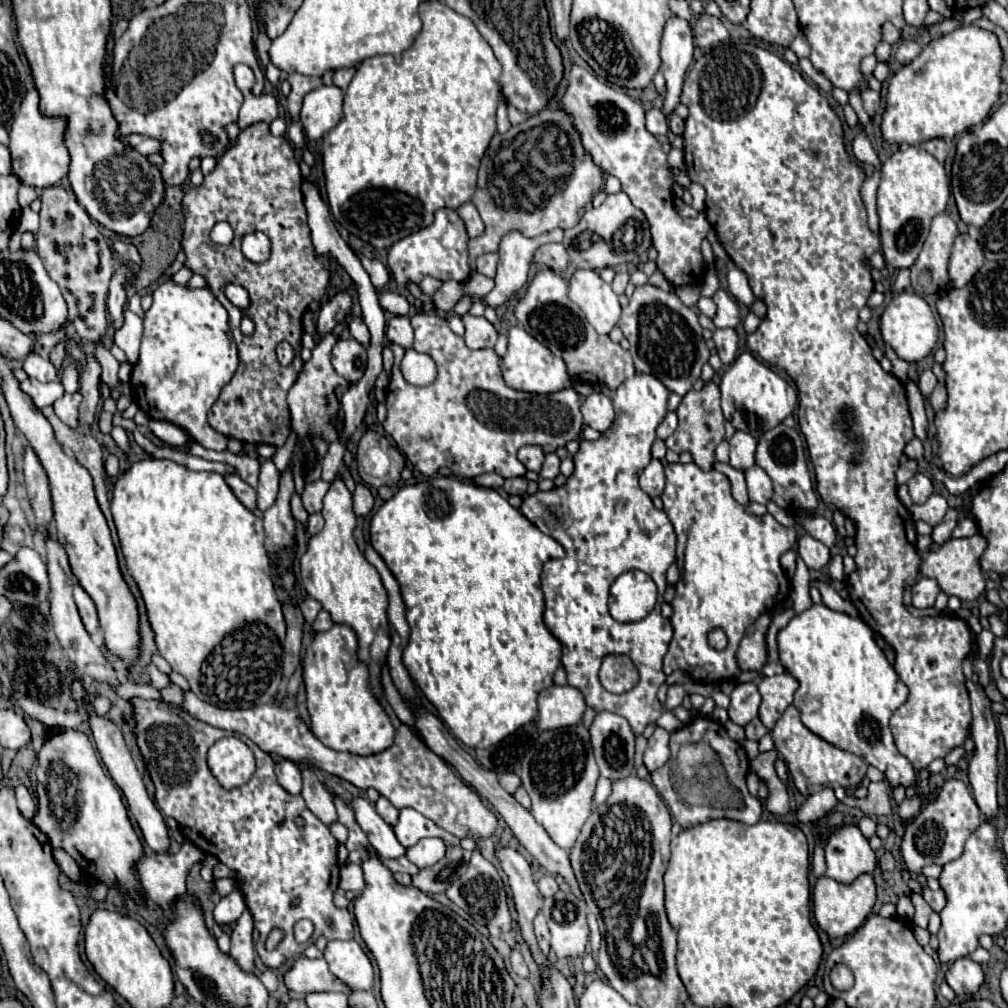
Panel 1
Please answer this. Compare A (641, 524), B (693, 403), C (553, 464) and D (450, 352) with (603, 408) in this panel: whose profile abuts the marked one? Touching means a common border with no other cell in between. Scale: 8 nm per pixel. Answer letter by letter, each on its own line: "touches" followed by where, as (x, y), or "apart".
A: touches (614, 417)
B: apart
C: apart
D: touches (581, 413)

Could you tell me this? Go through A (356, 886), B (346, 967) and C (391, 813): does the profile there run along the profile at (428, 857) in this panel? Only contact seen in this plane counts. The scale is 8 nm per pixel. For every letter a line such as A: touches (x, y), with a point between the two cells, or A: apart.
A: apart
B: apart
C: apart

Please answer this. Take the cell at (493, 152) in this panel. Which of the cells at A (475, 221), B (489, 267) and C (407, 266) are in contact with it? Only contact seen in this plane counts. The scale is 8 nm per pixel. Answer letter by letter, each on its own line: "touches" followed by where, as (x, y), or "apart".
A: touches (481, 219)
B: touches (483, 253)
C: touches (467, 249)

